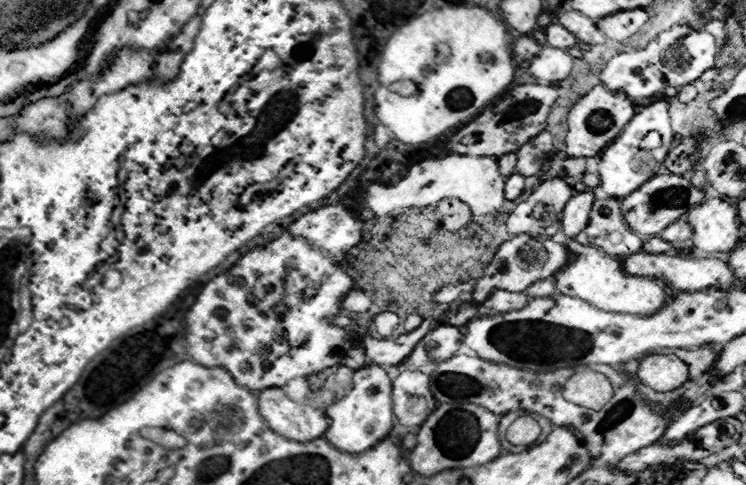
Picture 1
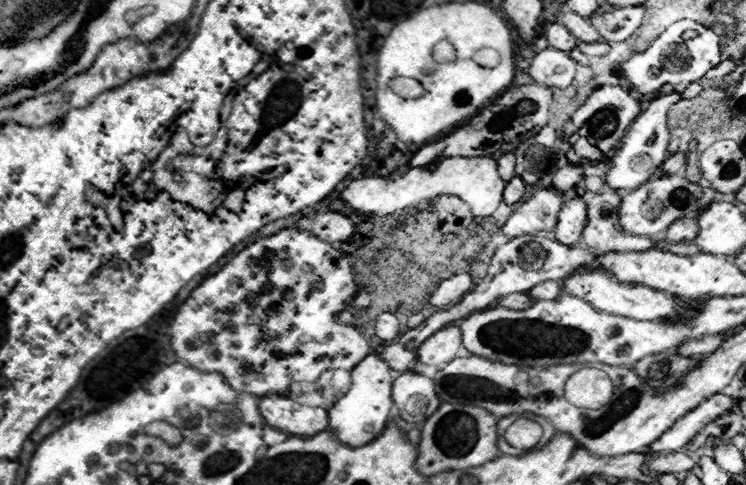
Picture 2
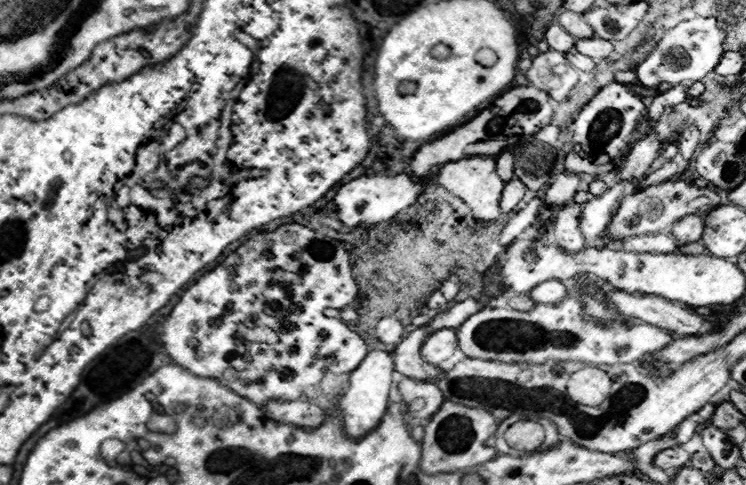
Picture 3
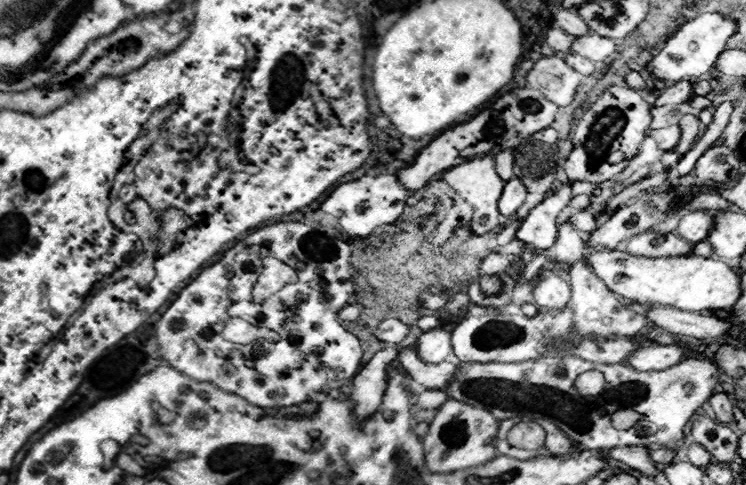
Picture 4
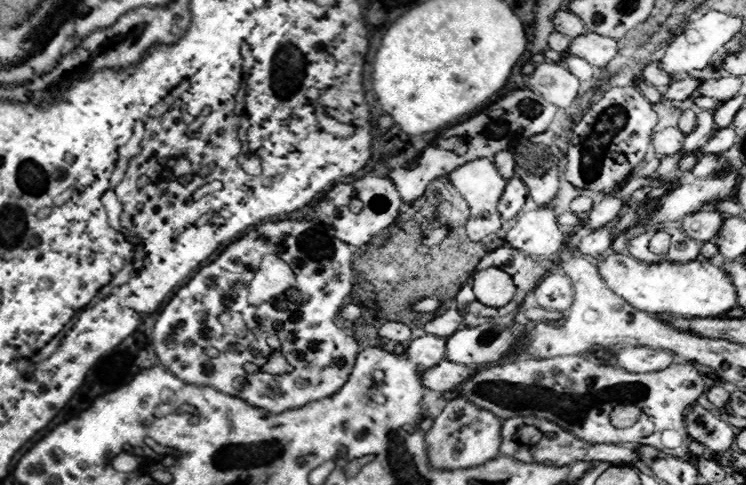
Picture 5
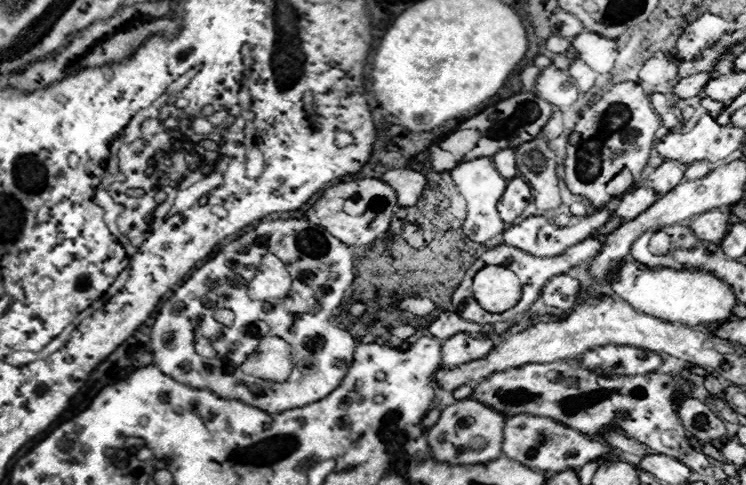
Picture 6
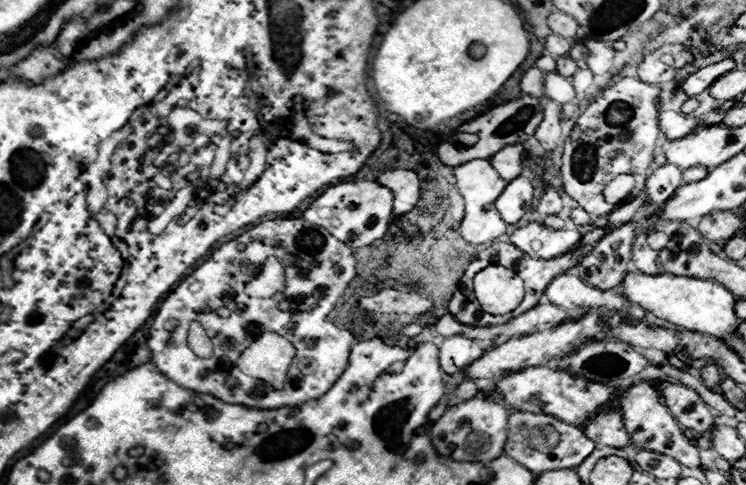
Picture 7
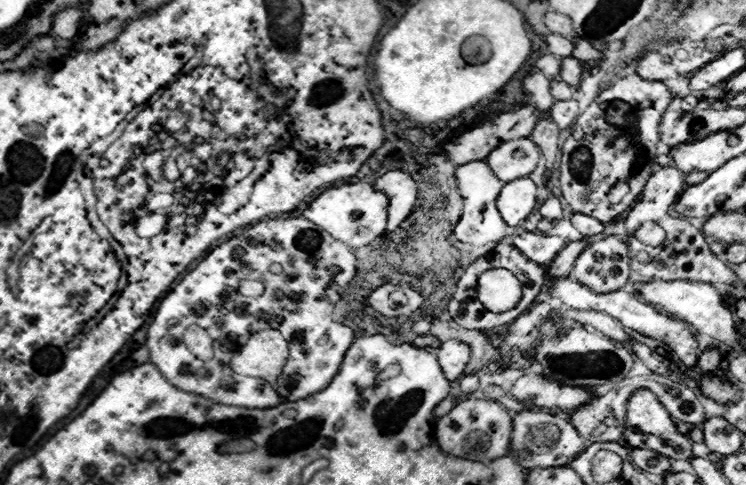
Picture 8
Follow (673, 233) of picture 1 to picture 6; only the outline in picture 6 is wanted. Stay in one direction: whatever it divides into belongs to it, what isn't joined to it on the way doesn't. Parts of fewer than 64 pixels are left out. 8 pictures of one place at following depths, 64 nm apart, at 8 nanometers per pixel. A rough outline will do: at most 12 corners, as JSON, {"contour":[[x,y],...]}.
{"contour":[[710,210],[690,228],[700,240],[720,244],[728,234],[728,212]]}

